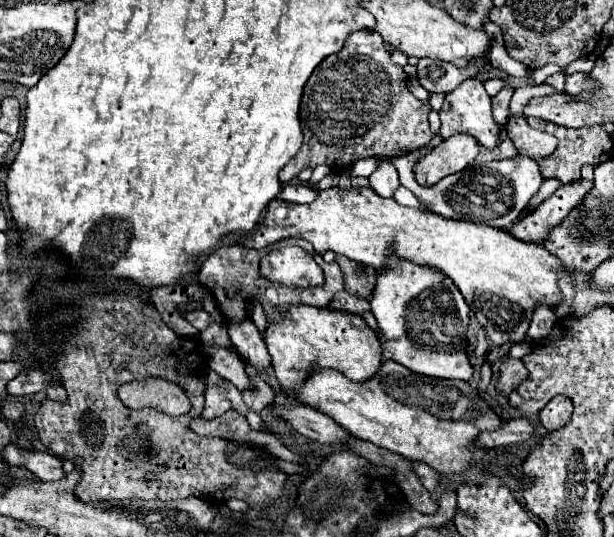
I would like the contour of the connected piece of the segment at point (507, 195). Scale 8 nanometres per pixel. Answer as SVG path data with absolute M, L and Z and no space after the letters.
M423 148L413 154L401 156L393 160L395 168L399 170L399 176L403 178L403 186L407 186L427 208L439 216L453 218L453 220L471 220L471 222L481 222L481 224L491 224L495 228L505 228L511 226L521 212L527 208L531 196L537 194L541 188L543 176L539 172L539 166L529 160L527 156L515 156L511 160L499 160L499 162L487 162L479 166L479 182L475 170L467 168L467 176L460 176L461 173L449 175L439 181L434 187L423 187L415 184L413 176L413 164L417 162L417 156L426 154L433 148Z

